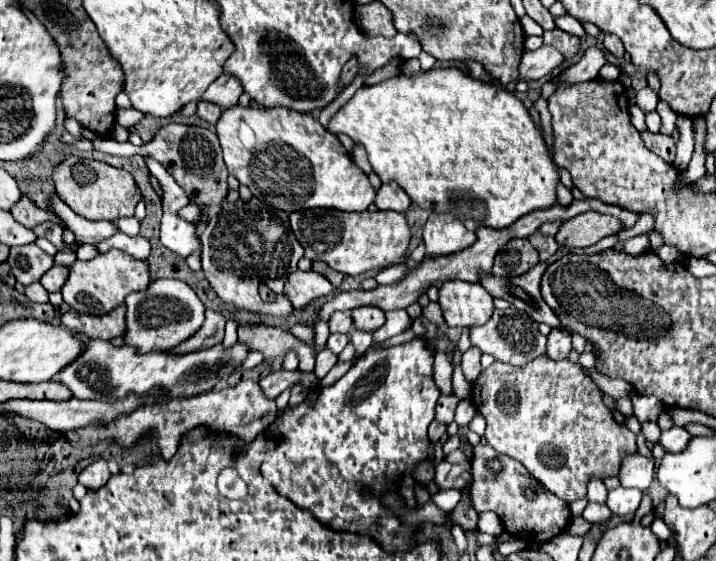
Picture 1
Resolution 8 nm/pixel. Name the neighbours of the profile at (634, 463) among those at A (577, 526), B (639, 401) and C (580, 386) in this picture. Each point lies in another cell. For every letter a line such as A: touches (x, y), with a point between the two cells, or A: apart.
A: apart
B: apart
C: touches (623, 462)

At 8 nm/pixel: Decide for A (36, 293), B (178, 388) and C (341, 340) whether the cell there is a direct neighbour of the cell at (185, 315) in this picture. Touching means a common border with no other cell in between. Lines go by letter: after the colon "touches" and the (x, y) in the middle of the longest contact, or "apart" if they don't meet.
A: apart
B: touches (143, 352)
C: apart

